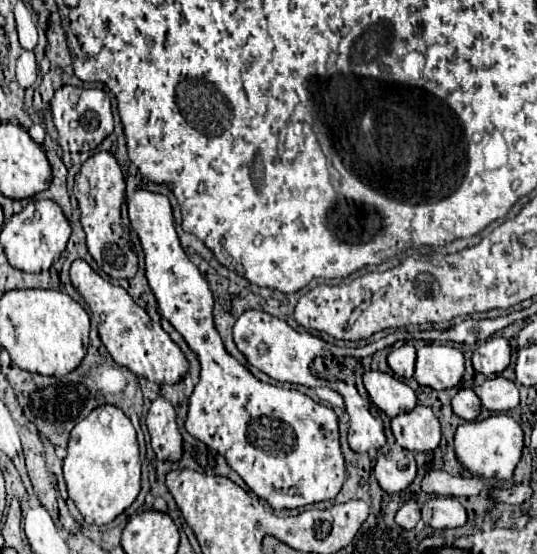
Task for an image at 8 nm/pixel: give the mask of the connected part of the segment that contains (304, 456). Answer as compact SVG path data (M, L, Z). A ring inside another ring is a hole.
M140 189L128 201L128 211L130 211L132 229L138 233L144 249L146 279L158 301L158 309L162 309L160 313L184 337L188 347L198 355L198 361L202 363L202 375L198 385L194 387L188 405L188 417L184 423L186 431L192 437L206 443L210 449L218 451L222 457L226 457L228 465L246 481L246 485L258 497L266 499L274 511L294 509L294 507L304 507L334 499L342 489L346 471L344 471L344 455L340 451L338 417L332 411L332 407L316 403L314 399L310 399L308 395L296 389L286 389L256 379L242 363L238 363L238 359L234 359L224 349L224 343L212 321L212 307L214 307L212 291L206 279L200 275L198 267L186 257L184 249L180 247L168 197Z

